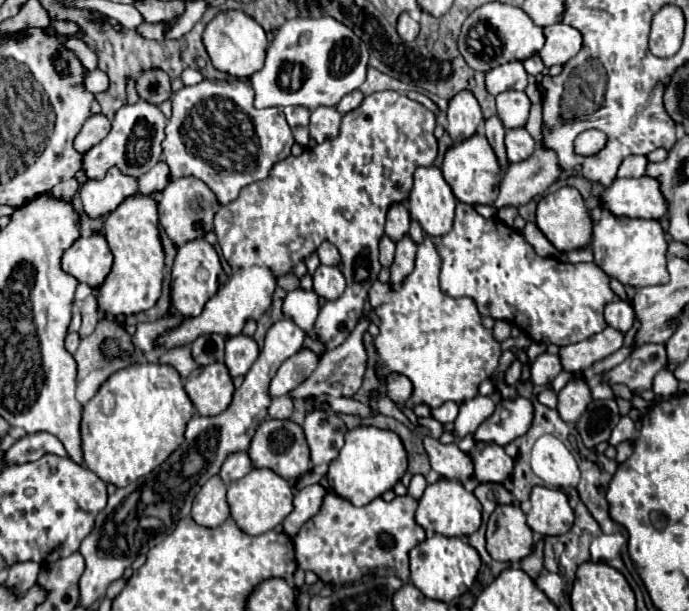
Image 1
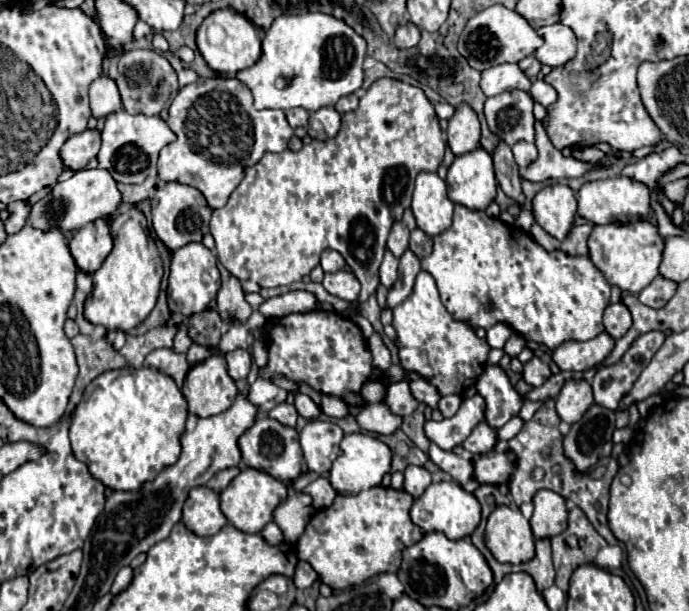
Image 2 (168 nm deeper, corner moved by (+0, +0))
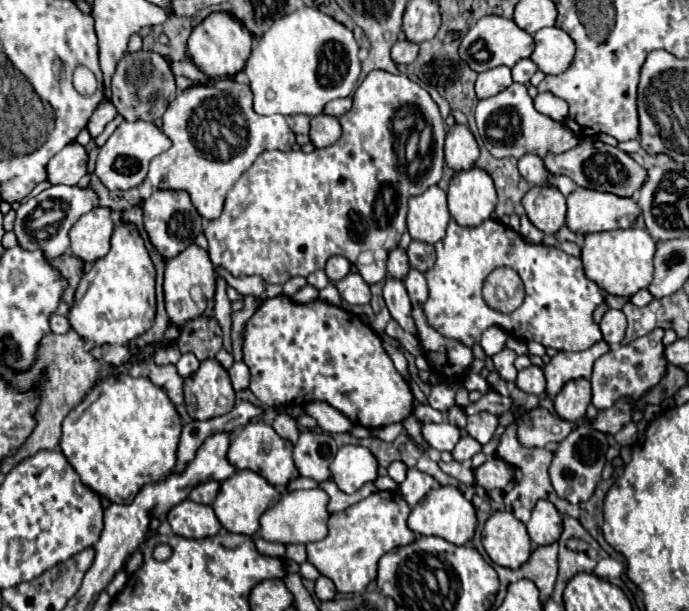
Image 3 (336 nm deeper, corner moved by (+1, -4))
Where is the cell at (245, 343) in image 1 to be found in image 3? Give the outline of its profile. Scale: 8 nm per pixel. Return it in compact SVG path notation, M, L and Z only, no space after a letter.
M234 362L234 366L228 370L230 380L234 390L244 390L250 384L250 374L248 374L248 366L244 362Z

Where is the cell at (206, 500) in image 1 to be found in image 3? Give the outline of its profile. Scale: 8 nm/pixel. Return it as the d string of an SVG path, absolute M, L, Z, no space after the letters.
M186 498L178 506L174 506L168 512L166 520L170 522L172 530L178 536L196 538L196 540L216 536L220 532L220 528L222 528L222 524L218 522L212 506L198 504L194 500L190 500L190 498Z

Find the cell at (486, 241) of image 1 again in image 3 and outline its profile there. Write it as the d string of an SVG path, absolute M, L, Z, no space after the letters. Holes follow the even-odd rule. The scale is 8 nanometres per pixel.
M492 218L472 228L450 220L446 238L434 246L436 264L424 274L428 280L424 314L440 334L456 338L466 346L474 346L480 342L486 328L500 326L518 340L534 340L556 350L586 350L602 340L600 326L594 322L592 312L604 302L606 292L586 276L580 258L574 258L554 246L528 244L518 232ZM500 266L516 270L526 288L522 306L510 314L492 310L482 298L484 280Z

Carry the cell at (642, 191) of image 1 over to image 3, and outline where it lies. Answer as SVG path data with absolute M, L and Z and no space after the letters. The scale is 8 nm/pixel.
M576 186L576 190L568 196L568 214L566 214L566 226L572 232L582 232L582 234L590 234L590 232L604 232L604 230L616 230L622 226L634 226L636 218L640 216L640 206L634 202L634 198L624 198L612 192L598 192L598 190L590 190L590 188L580 188Z

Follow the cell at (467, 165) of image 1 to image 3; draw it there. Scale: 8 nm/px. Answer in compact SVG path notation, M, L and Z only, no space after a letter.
M478 166L460 170L450 180L448 208L452 218L464 226L482 224L496 206L496 188L490 174Z

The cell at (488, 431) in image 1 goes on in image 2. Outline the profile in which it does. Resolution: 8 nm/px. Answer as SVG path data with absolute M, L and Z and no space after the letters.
M481 422L473 428L469 438L463 442L463 448L471 454L485 454L493 450L495 444L497 444L497 432L487 422Z

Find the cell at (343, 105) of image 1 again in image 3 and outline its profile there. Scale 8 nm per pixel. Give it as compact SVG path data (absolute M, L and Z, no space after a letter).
M348 96L348 98L340 98L340 100L332 100L332 102L328 102L326 108L324 108L324 112L330 114L330 116L336 116L336 118L338 118L338 116L346 114L350 108L352 108L352 98Z

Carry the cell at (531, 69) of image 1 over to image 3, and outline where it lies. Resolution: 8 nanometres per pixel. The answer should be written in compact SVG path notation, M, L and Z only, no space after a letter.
M524 58L524 60L520 60L520 62L512 68L512 78L514 78L514 82L528 84L536 70L538 70L538 66L536 66L530 58Z

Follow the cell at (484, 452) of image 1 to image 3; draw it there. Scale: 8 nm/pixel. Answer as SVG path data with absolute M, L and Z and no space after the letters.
M490 456L480 468L474 470L476 484L482 486L486 492L498 488L504 490L512 482L512 466L498 456Z

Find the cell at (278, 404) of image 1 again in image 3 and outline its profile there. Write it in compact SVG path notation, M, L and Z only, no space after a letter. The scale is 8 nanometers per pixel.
M278 414L276 418L274 418L274 422L272 422L272 428L282 436L282 438L286 438L286 440L290 440L290 442L296 442L298 440L298 424L296 424L296 420L292 418L292 416L288 416L288 414Z

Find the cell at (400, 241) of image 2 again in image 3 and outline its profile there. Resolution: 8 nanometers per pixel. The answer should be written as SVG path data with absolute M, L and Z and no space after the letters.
M394 248L390 254L388 254L388 274L390 276L396 276L396 278L404 278L404 272L408 272L410 264L408 264L408 256L406 256L406 250L404 248Z

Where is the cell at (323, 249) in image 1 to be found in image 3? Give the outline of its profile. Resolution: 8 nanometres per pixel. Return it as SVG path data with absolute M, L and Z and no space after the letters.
M332 256L328 262L326 262L326 276L336 282L336 280L342 280L348 272L350 272L350 262L344 258L344 256Z

